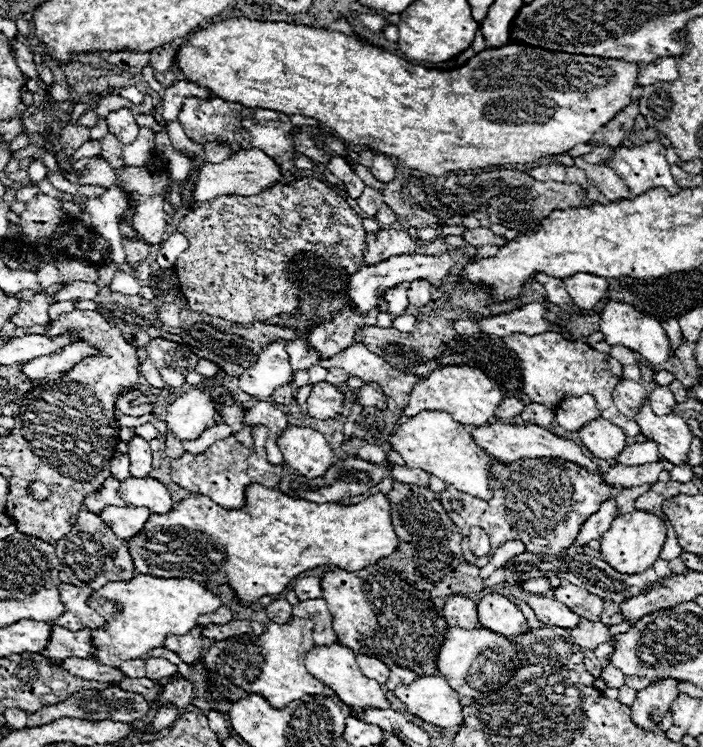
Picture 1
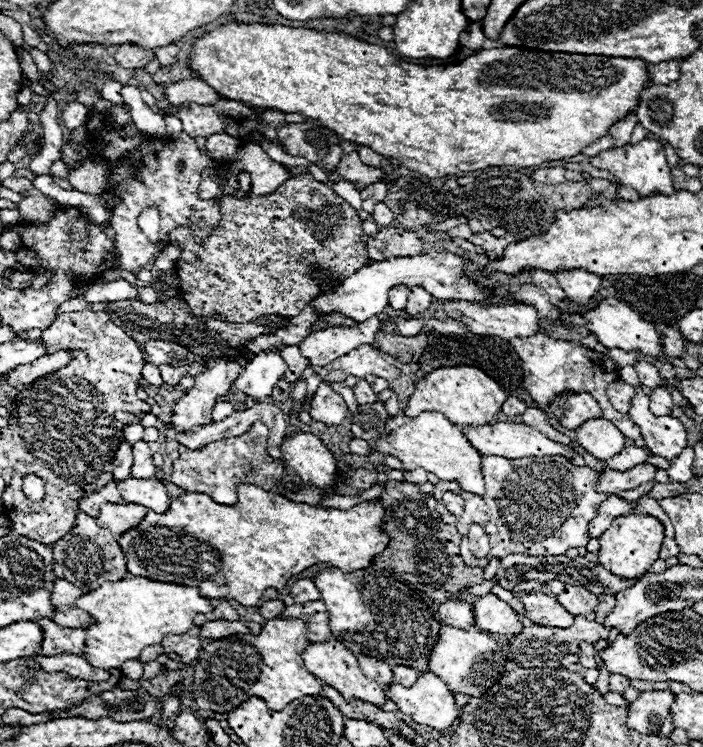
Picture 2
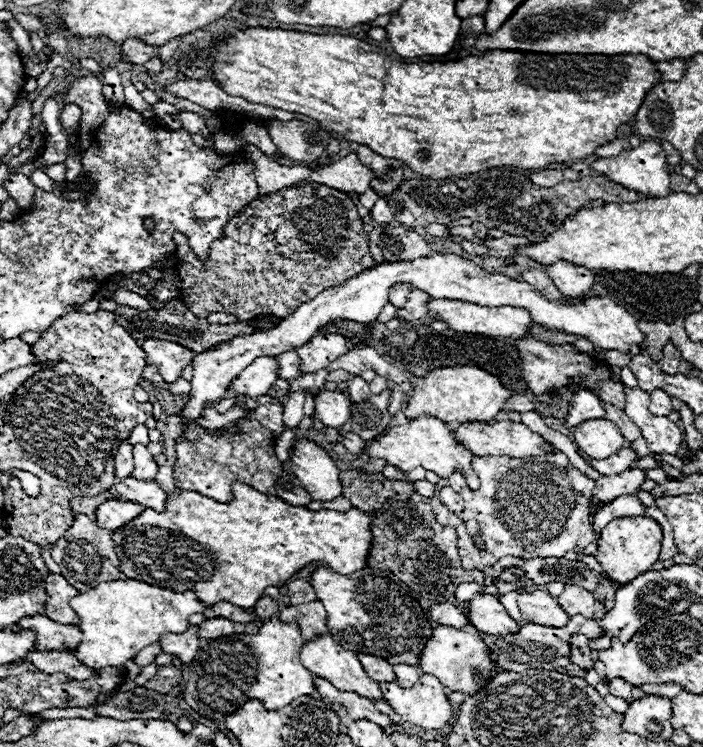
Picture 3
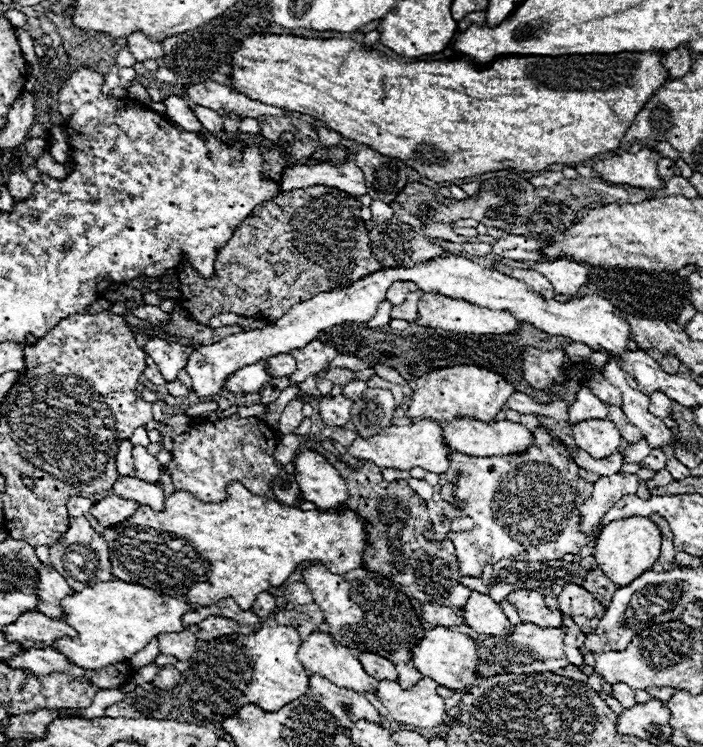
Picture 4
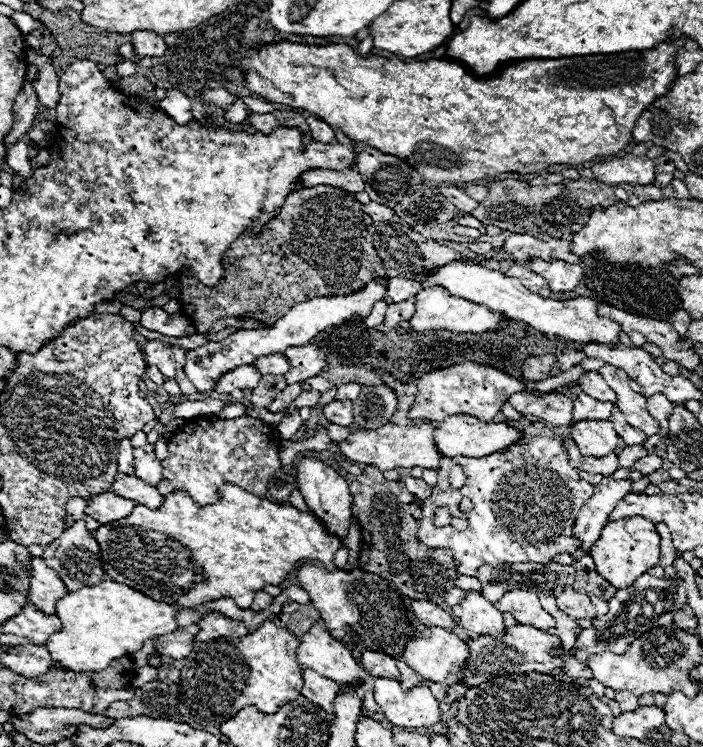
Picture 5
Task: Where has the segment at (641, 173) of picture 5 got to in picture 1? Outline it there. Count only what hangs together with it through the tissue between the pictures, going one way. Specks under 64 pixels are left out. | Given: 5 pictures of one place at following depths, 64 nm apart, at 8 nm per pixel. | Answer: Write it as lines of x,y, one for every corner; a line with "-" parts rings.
650,142
650,144
644,144
644,146
638,146
638,148
622,148
618,152
610,152
608,146
600,146
600,148
594,148
592,152
584,154
582,160
590,162
590,164
600,164
602,160
610,158
608,166
624,180
624,184
634,192
634,194
644,194
648,192
650,188
666,188
670,194
676,194
680,192
680,186
676,184
674,176
670,174
670,166
666,162
666,148
660,144
660,142

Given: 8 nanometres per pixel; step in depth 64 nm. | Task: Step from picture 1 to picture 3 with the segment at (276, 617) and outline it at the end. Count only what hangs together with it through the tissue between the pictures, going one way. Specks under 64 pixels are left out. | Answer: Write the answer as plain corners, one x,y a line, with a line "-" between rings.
262,596
260,600
258,600
258,604
256,604
256,614
260,616
260,618
272,618
272,616
276,616
276,612
278,612
278,608
280,608
280,604
276,602
276,600
272,600
270,596

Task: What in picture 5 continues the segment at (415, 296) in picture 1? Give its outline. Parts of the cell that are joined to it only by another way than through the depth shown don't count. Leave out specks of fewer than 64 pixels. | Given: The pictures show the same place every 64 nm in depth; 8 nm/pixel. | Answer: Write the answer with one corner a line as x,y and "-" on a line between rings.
408,298
408,302
400,302
400,304
390,304
388,310
386,310
386,318
384,318
384,326
398,326
398,322
402,320
410,320
412,314
414,314
414,308
416,308
416,298

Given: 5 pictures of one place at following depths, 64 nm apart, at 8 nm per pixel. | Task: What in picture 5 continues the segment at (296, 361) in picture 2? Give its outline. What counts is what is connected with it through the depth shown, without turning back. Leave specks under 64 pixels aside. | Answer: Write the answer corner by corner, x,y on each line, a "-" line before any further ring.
284,354
262,356
254,362
254,366
260,370
262,376
266,376
266,374
286,374
290,370
290,362

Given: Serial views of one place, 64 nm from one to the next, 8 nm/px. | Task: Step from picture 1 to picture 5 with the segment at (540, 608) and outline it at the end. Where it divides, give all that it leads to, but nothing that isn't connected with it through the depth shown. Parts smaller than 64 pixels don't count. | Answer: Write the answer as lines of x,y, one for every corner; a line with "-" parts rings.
510,590
494,606
500,612
512,612
518,622
528,622
540,630
556,626
556,620
540,606
538,594
532,590

